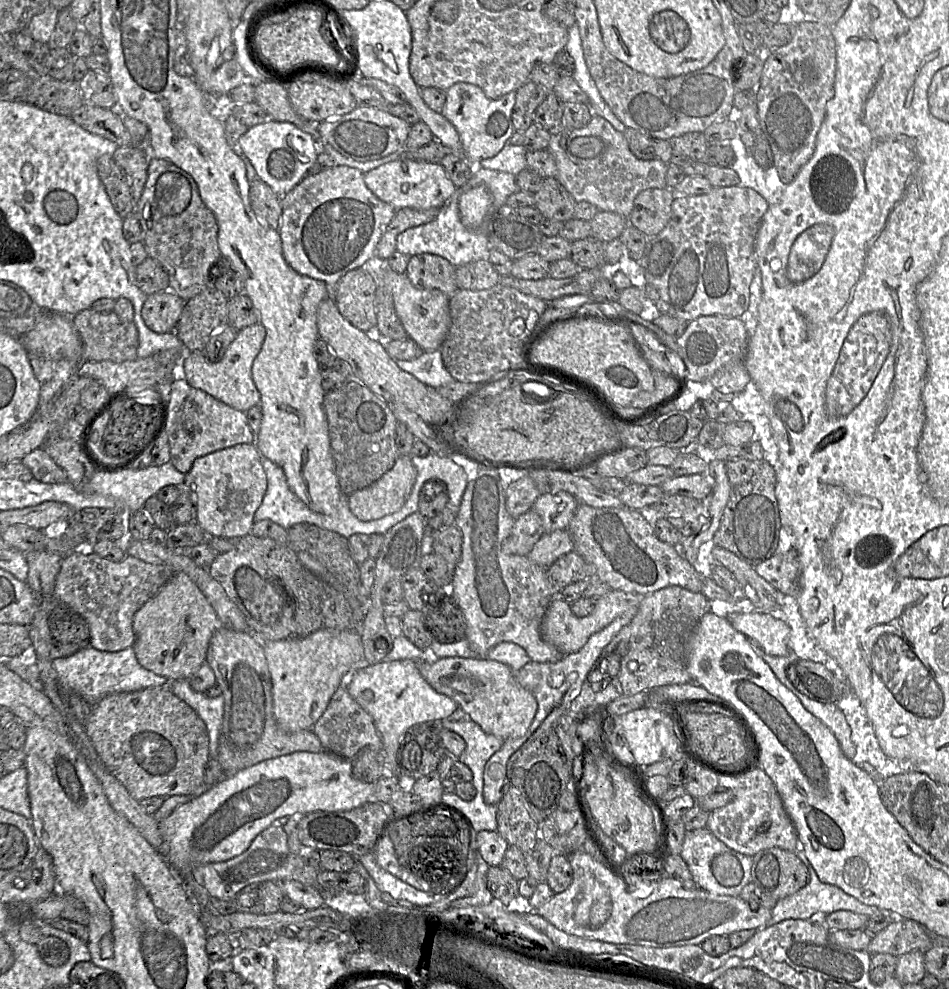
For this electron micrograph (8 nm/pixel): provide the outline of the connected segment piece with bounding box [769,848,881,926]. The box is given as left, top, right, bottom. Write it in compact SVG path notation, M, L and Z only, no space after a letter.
M798 848L795 853L808 869L808 882L796 893L776 902L775 906L772 908L769 926L788 919L819 919L821 916L826 916L829 913L839 910L851 911L857 914L866 915L867 917L872 917L874 914L881 912L877 907L861 903L856 898L845 893L839 887L821 882L812 865L808 861L803 849Z

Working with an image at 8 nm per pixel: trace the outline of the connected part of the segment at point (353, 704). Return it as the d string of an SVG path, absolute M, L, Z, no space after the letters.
M345 684L335 691L312 730L318 736L324 750L348 760L352 760L364 747L382 750L382 741L372 717L350 696Z

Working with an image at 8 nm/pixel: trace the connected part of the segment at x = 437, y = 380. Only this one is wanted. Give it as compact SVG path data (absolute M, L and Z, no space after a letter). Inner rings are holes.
M440 349L421 351L413 360L395 360L395 362L401 370L436 389L456 381L445 368Z

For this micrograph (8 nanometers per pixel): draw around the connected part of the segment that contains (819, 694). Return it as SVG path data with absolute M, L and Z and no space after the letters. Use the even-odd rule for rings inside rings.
M797 659L788 666L787 675L798 691L820 703L837 704L843 696L852 693L844 674L837 678L822 663Z

